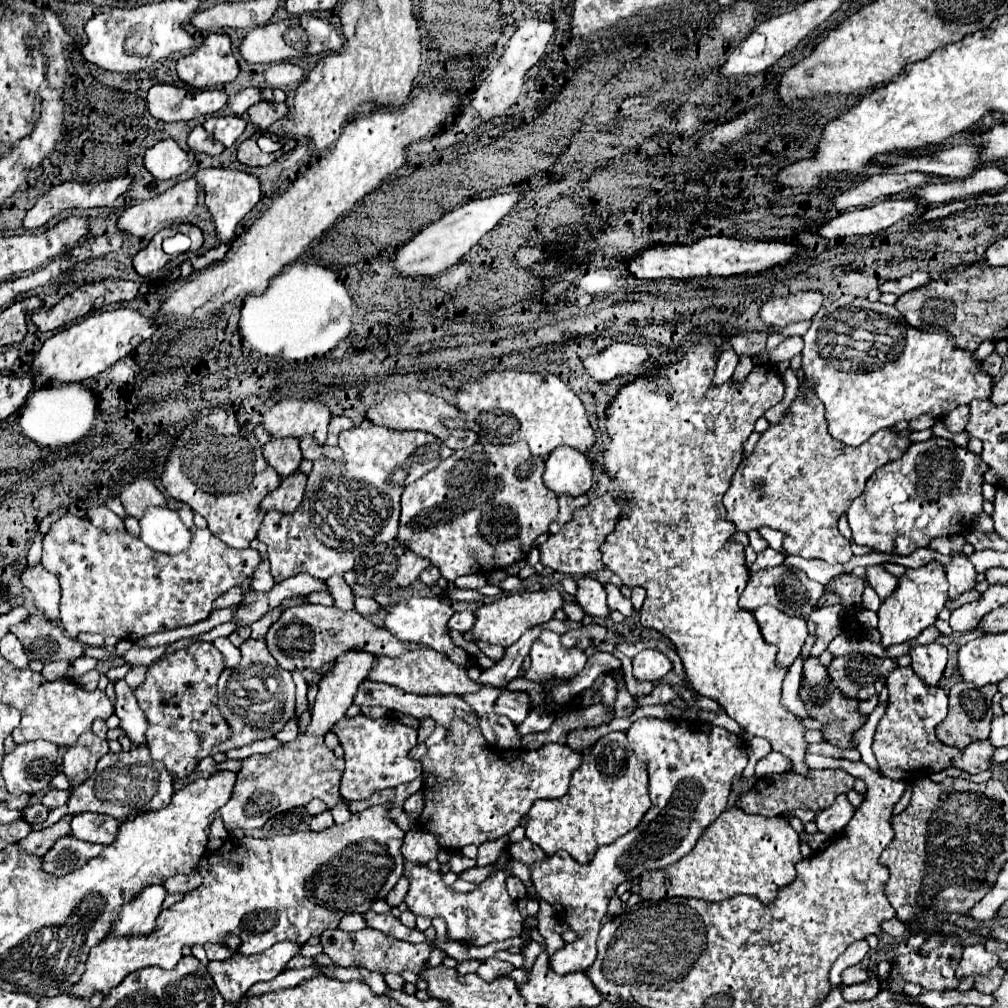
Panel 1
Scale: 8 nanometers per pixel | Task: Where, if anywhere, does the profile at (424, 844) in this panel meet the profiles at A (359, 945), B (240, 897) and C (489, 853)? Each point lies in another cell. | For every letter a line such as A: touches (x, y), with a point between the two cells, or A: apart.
A: apart
B: touches (402, 846)
C: apart

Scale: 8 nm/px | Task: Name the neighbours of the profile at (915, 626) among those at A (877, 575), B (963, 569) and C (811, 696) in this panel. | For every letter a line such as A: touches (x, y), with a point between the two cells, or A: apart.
A: touches (894, 592)
B: touches (947, 582)
C: apart

